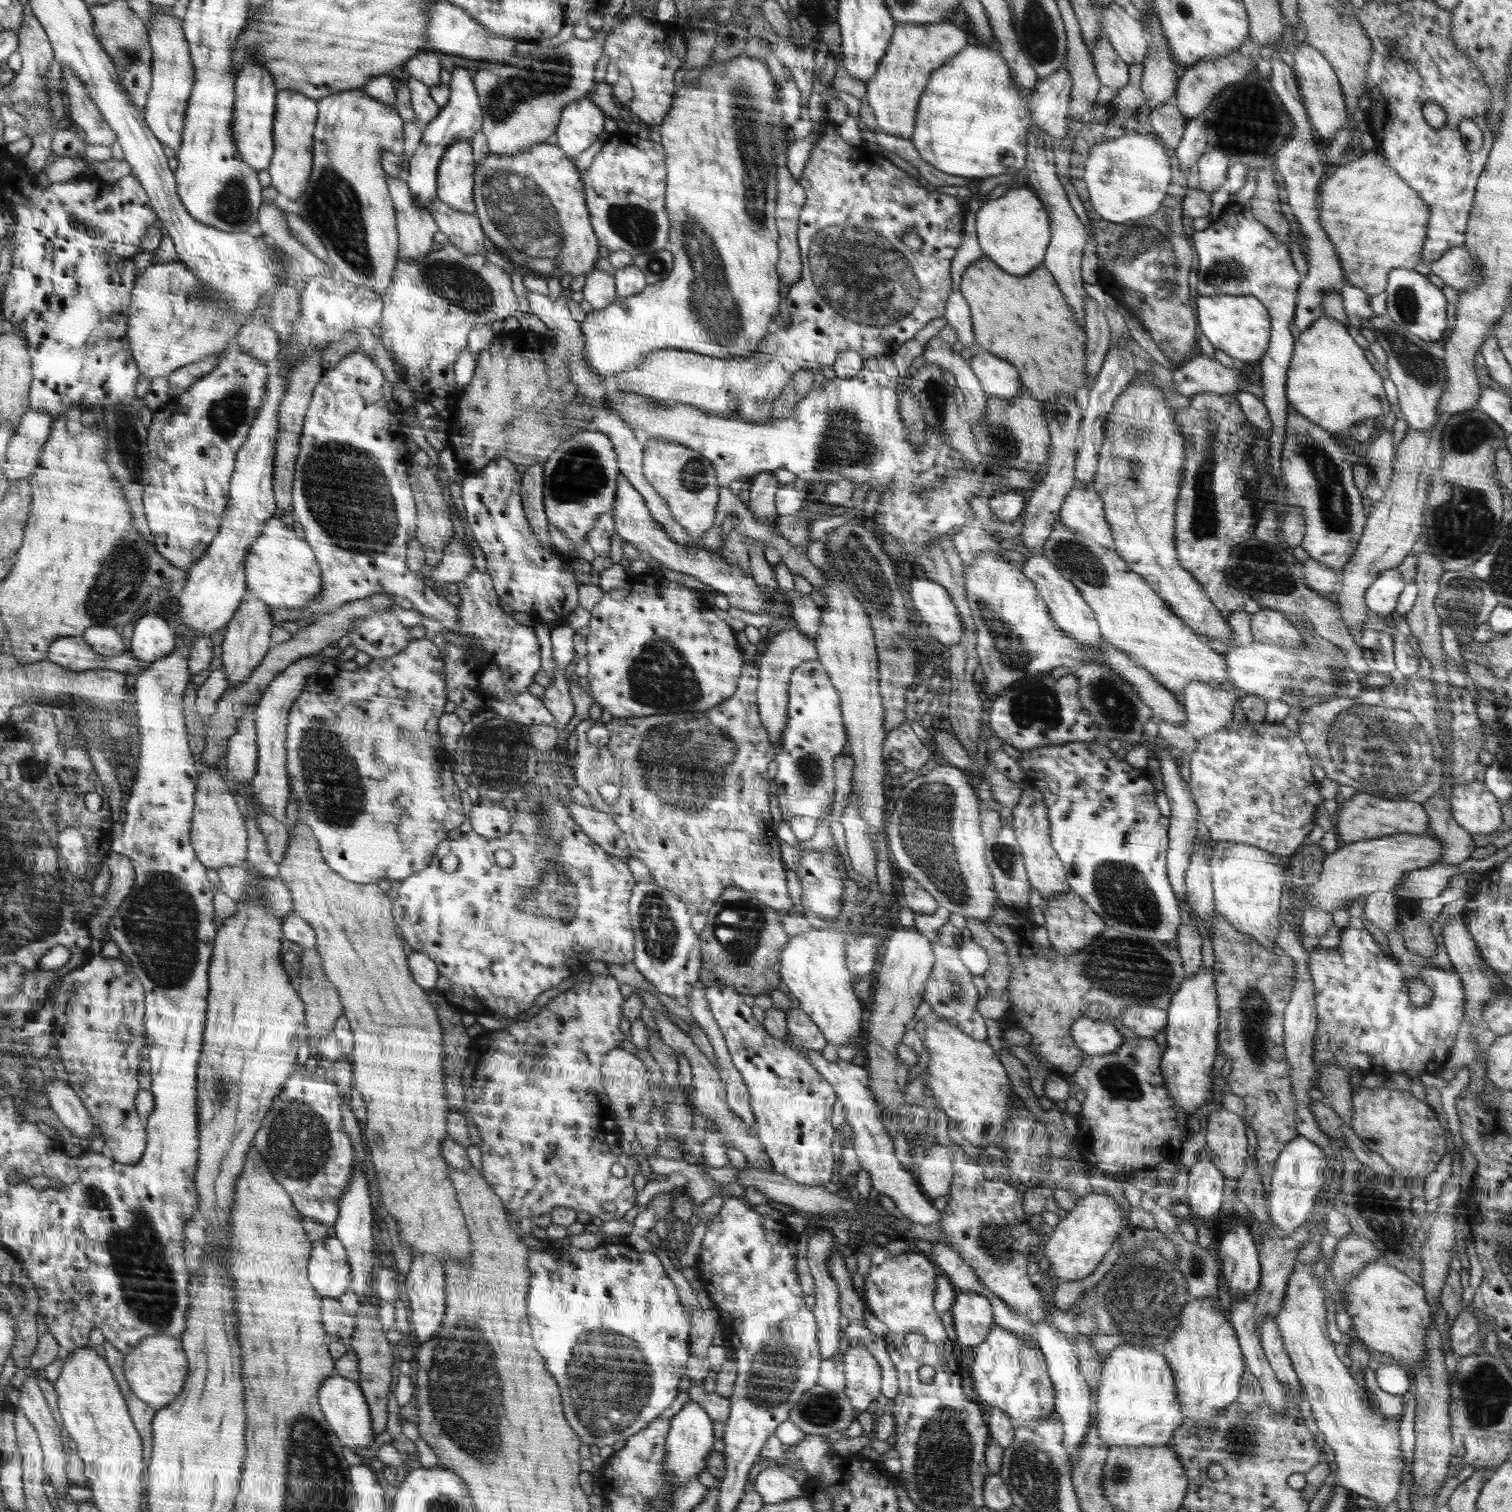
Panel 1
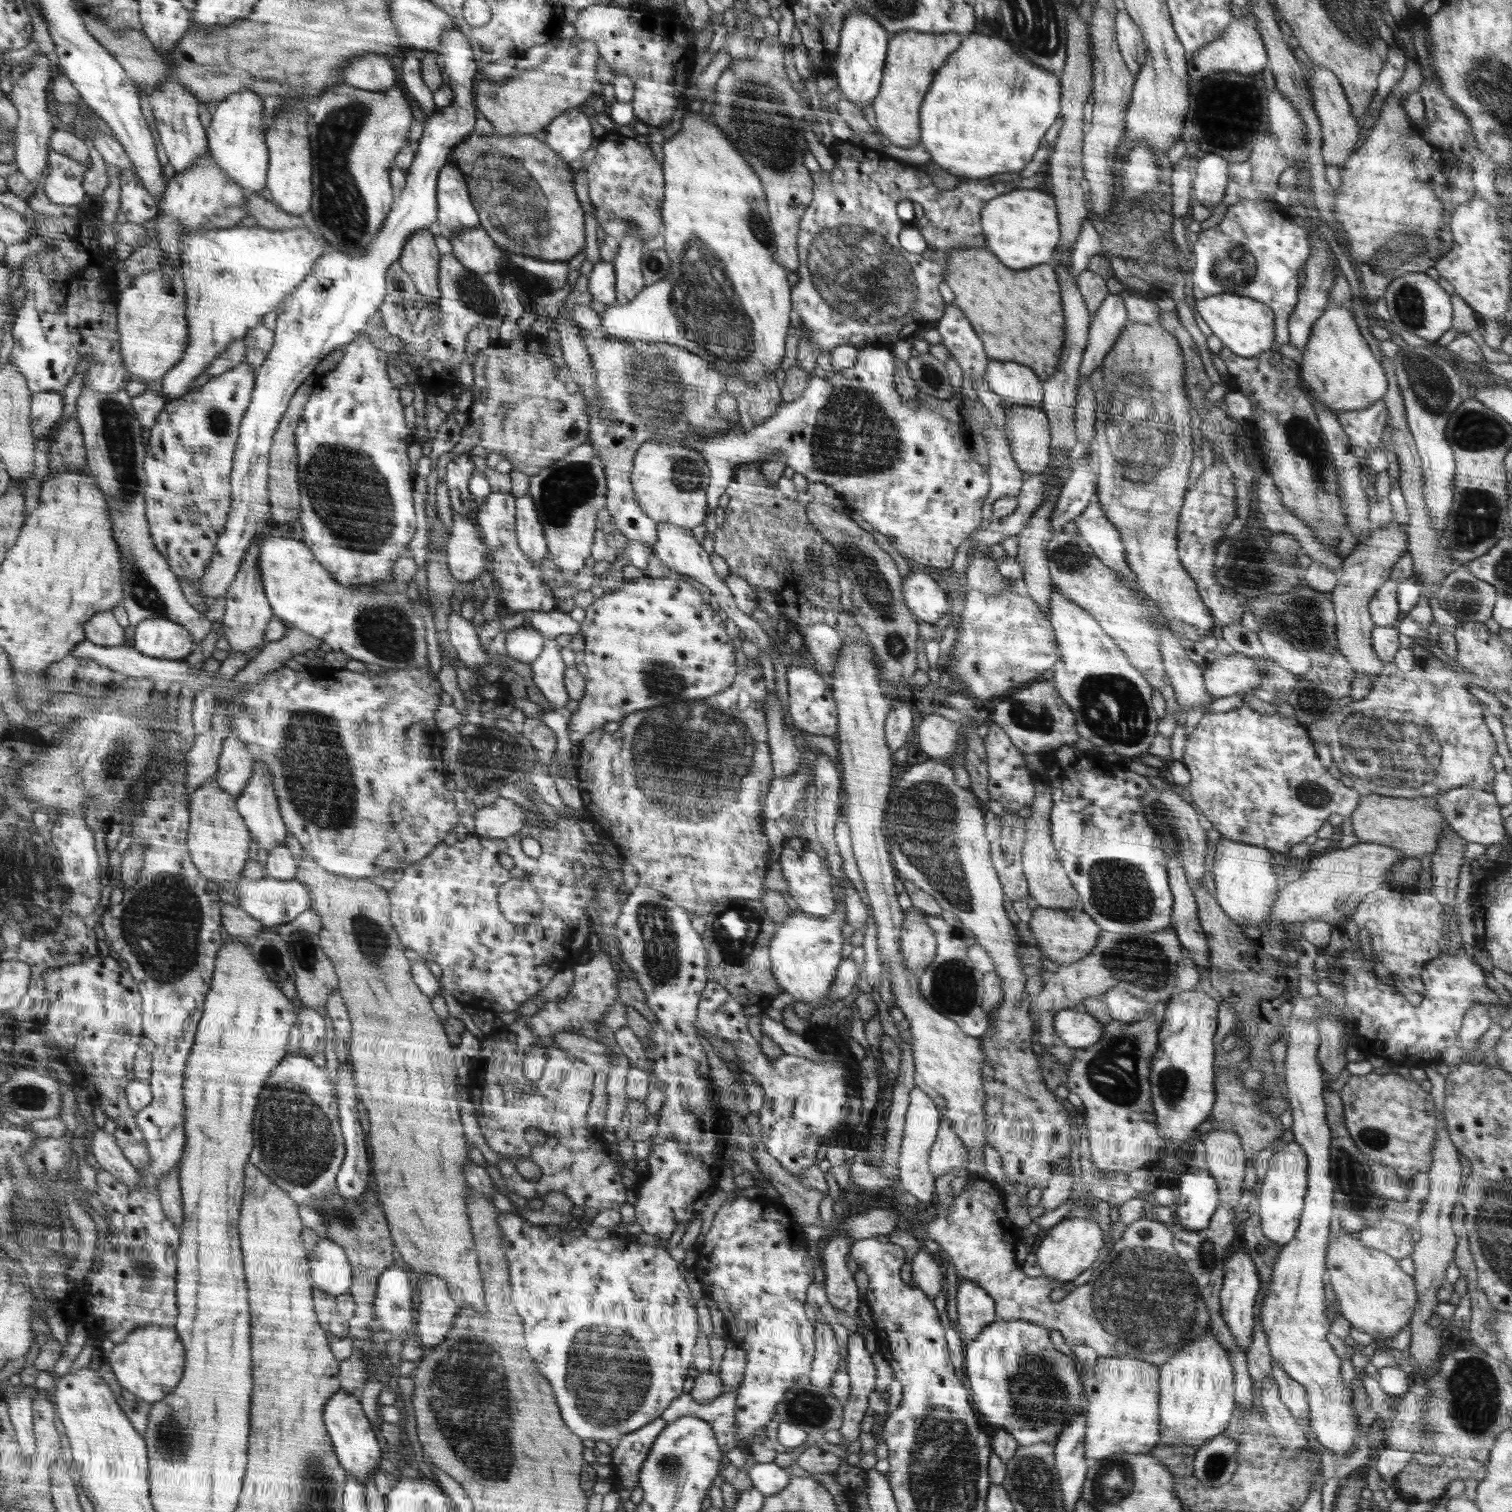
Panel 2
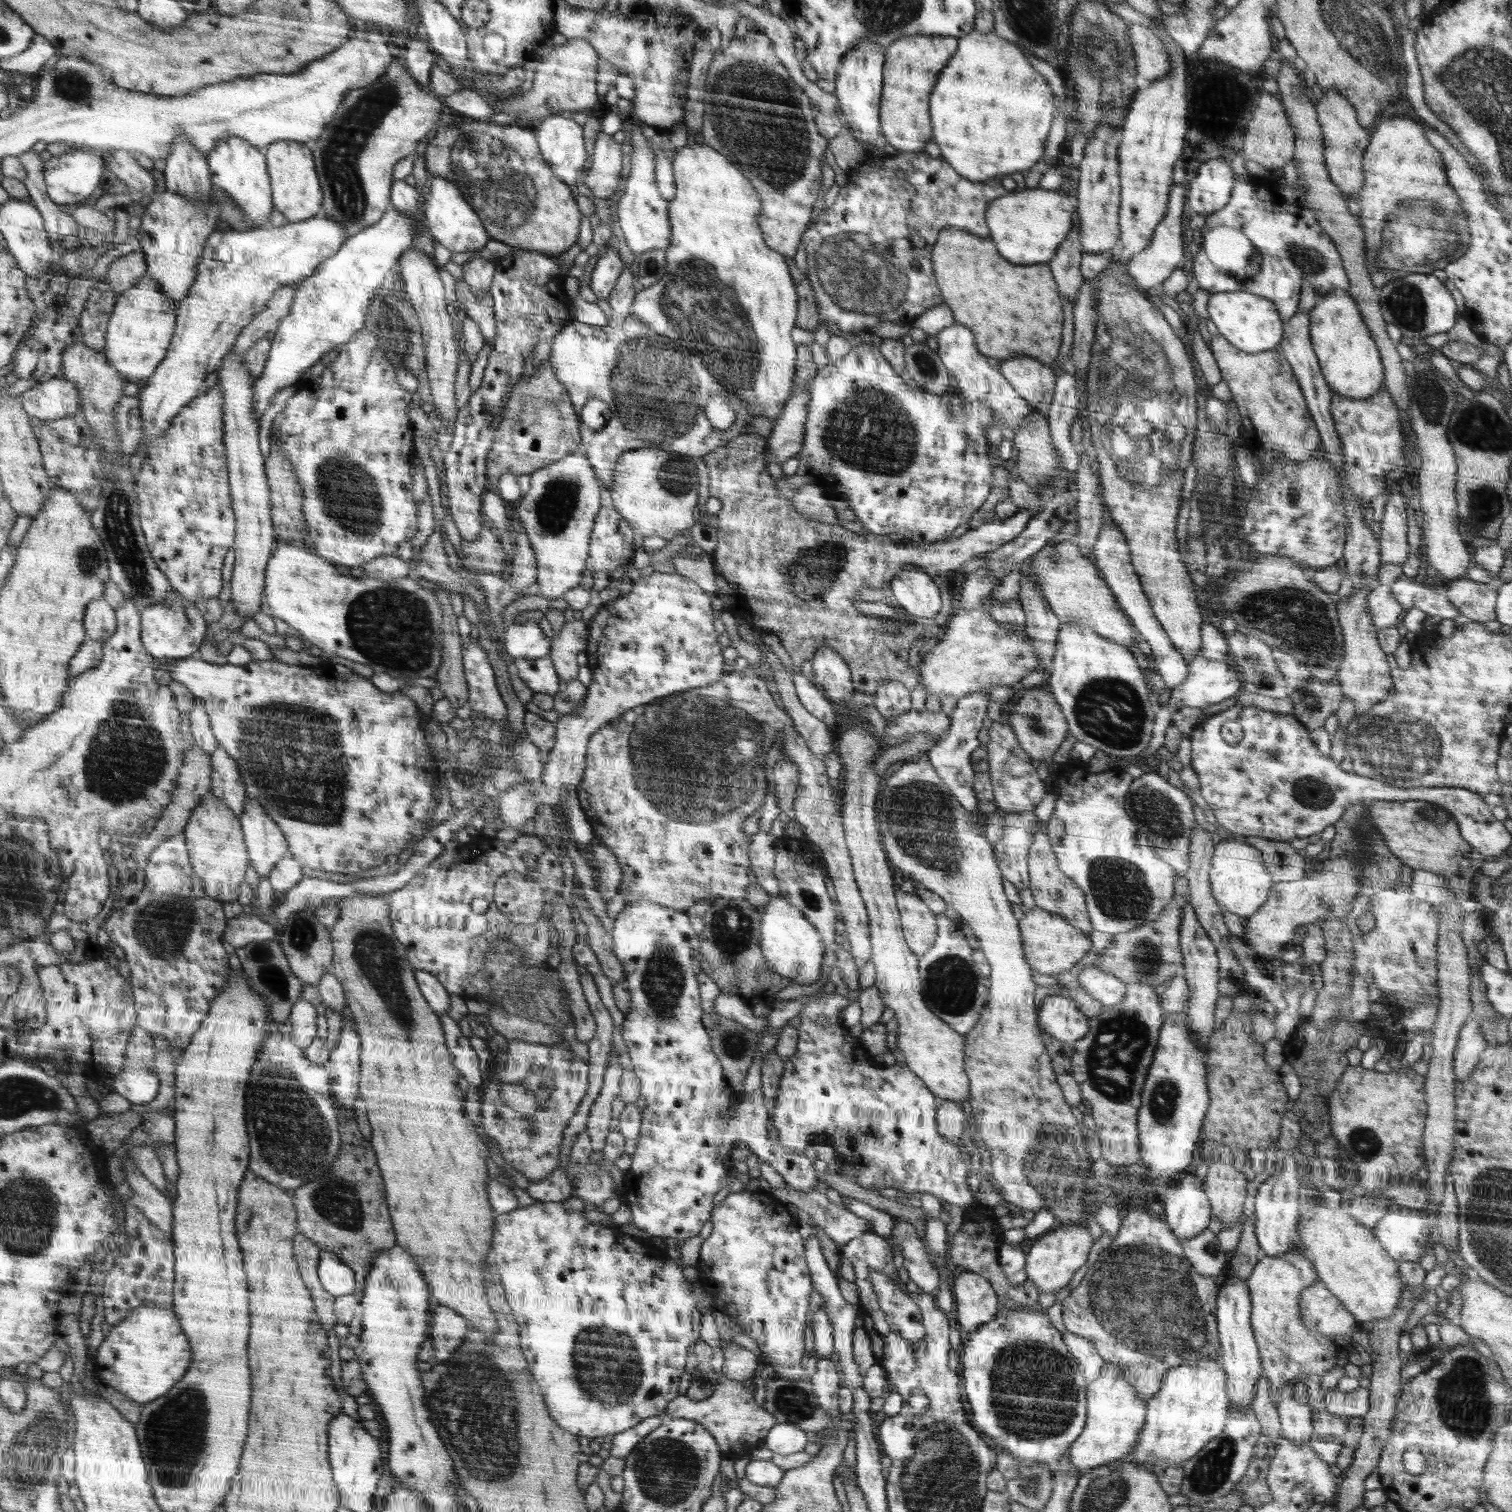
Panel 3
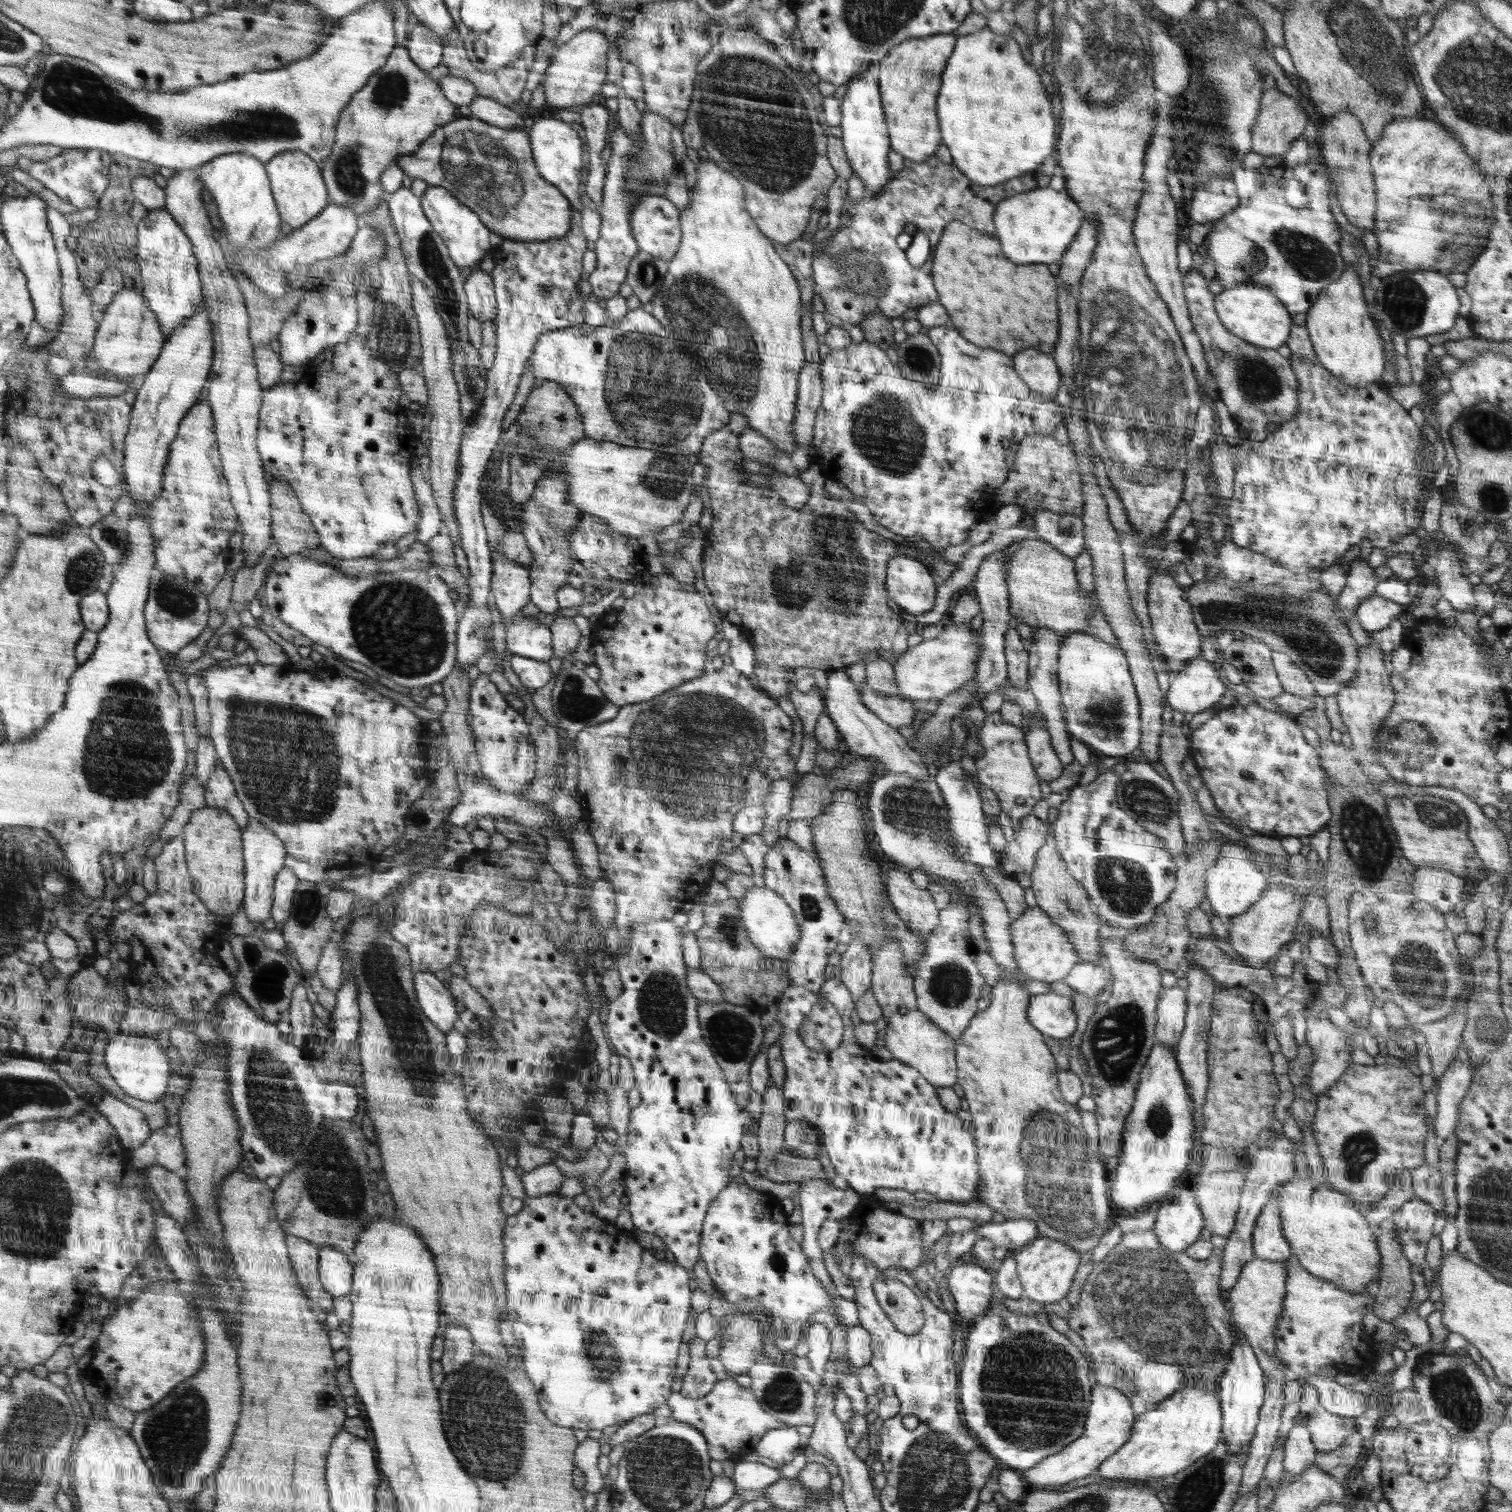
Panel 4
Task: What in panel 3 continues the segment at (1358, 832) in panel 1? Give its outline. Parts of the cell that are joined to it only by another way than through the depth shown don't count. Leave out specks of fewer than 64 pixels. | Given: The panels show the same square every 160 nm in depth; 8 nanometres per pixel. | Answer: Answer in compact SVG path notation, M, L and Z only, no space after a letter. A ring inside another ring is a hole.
M1372 801L1367 817L1384 837L1387 847L1406 866L1445 877L1456 898L1471 898L1474 873L1480 870L1485 859L1482 860L1482 855L1462 839L1456 819L1450 812L1425 801Z

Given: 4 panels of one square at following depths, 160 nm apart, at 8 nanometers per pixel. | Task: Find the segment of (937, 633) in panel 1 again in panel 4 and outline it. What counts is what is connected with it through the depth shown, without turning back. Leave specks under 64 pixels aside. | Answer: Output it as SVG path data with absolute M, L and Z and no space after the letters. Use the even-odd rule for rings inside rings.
M900 556L888 564L887 589L894 605L906 613L921 615L934 609L934 580L928 568L912 558Z

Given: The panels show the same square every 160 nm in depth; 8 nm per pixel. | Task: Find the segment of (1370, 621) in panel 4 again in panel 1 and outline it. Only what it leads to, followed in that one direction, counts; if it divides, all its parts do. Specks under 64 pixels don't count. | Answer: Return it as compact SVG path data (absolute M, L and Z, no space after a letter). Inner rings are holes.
M1396 568L1384 570L1368 587L1365 594L1366 606L1373 614L1381 617L1394 612L1405 580Z

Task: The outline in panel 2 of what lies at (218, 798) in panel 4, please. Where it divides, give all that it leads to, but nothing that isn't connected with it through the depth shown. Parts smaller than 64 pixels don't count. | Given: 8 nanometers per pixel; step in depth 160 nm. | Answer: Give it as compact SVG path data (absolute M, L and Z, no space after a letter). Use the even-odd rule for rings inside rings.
M230 734L223 742L219 771L216 772L214 782L238 800L247 789L253 775L252 753L245 742Z

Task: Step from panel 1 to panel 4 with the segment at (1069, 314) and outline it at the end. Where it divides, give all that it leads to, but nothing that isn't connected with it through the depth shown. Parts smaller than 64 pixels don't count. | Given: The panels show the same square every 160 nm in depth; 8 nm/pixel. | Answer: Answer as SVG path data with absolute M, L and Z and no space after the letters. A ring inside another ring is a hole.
M954 220L948 223L942 238L936 245L932 257L936 264L936 288L940 288L940 304L948 310L948 316L972 344L990 350L996 349L1014 357L1028 349L1038 349L1042 353L1052 354L1058 339L1058 306L1056 306L1056 280L1046 264L1014 264L1002 256L1000 244L996 238L986 236L978 229ZM1000 300L1002 300L1002 334L1000 334Z

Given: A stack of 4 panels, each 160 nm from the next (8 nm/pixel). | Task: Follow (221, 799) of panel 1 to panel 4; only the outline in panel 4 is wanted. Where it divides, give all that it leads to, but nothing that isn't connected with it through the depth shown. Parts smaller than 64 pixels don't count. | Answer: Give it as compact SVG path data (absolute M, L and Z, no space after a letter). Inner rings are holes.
M204 807L195 811L181 835L186 845L187 867L196 897L218 916L234 916L244 898L243 834L228 811Z

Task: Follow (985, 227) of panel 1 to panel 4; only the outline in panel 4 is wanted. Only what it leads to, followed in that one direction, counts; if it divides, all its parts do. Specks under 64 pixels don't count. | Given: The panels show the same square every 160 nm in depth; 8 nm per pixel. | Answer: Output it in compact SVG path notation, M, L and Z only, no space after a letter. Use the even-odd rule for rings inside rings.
M1049 186L1038 187L1034 192L1024 192L1020 196L1012 196L998 204L996 236L1000 236L1000 240L1004 240L1004 252L1008 252L1008 256L1012 256L1012 260L1016 260L1016 264L1026 264L1026 260L1028 260L1028 264L1034 264L1034 262L1046 264L1046 262L1056 262L1056 260L1059 262L1078 234L1083 215L1077 202L1074 202L1066 190L1058 192Z

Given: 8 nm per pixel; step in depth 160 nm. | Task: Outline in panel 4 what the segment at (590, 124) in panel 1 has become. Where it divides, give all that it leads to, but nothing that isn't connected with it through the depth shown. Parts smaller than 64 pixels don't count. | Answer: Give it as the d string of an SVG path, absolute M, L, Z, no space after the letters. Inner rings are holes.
M545 114L536 119L536 122L528 132L531 137L531 148L534 151L534 159L536 168L539 169L540 176L550 184L556 185L556 188L563 192L568 200L571 200L572 206L576 210L583 209L580 196L580 172L582 172L582 164L584 164L584 146L580 136L576 134L576 130L568 123L560 122L560 119Z

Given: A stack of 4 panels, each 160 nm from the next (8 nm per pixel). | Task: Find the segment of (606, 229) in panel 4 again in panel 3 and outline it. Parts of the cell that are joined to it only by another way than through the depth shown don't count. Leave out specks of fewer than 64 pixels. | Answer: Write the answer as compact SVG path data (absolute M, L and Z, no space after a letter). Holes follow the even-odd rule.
M606 251L596 261L592 275L590 275L590 290L598 299L607 300L614 291L618 276L622 272L622 260L617 251Z

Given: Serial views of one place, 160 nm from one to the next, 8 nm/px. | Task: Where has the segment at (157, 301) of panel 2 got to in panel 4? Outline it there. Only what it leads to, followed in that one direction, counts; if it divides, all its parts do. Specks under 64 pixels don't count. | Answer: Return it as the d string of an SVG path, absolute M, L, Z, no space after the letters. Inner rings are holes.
M126 288L116 295L114 303L101 316L92 357L100 366L126 378L150 371L165 346L166 336L155 313L147 308L147 298L140 291Z

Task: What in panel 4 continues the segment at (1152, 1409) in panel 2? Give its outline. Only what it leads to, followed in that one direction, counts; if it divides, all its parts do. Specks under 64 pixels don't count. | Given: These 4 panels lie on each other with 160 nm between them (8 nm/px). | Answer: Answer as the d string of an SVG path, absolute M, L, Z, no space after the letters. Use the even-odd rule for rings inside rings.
M1096 1385L1092 1388L1091 1403L1083 1433L1059 1453L1042 1460L1035 1467L1022 1471L1021 1477L1029 1488L1041 1489L1060 1487L1076 1478L1084 1478L1088 1474L1096 1473L1104 1460L1128 1442L1134 1423L1135 1414L1128 1397L1116 1388Z

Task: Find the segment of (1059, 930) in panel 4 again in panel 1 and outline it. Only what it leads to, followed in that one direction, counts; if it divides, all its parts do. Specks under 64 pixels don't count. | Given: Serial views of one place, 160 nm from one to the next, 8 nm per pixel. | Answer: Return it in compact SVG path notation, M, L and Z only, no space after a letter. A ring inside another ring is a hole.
M1072 889L1063 895L1058 895L1058 898L1045 901L1043 912L1046 921L1043 926L1048 932L1051 946L1061 955L1076 954L1107 928L1104 920L1096 915Z

